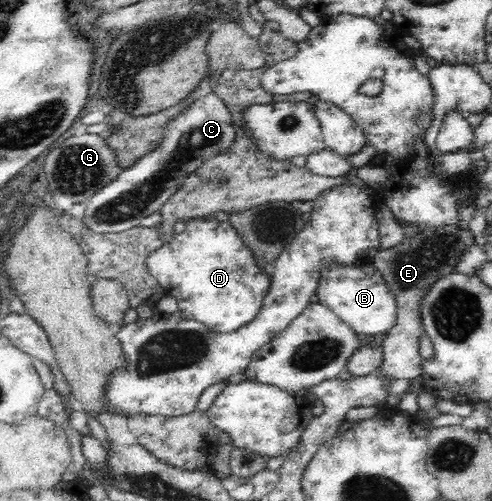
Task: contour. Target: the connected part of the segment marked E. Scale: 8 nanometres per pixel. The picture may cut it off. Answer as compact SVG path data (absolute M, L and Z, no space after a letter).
M458 222L435 226L422 224L411 236L386 251L378 251L369 260L394 294L398 305L396 325L386 334L382 345L384 361L378 371L384 376L408 380L422 375L425 361L420 353L420 337L425 332L421 311L423 299L436 281L457 272L456 265L460 263L462 253L472 245L475 245L474 233L469 225Z

